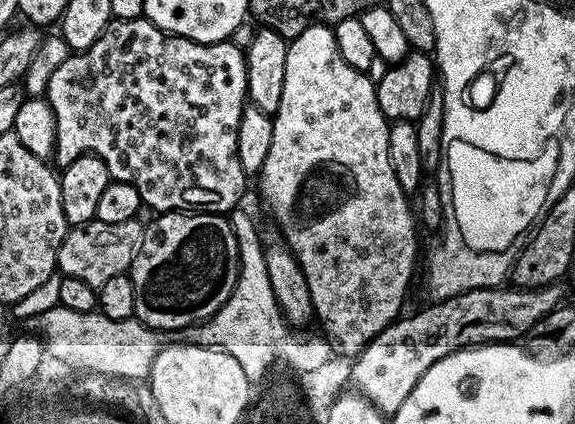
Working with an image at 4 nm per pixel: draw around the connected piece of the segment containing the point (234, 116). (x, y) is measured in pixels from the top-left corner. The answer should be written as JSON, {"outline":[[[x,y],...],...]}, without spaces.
{"outline":[[[143,17],[141,19],[114,19],[110,26],[106,28],[106,32],[98,38],[96,42],[84,51],[73,52],[64,63],[52,73],[52,78],[49,82],[49,87],[46,90],[46,100],[50,105],[53,115],[55,117],[56,127],[56,144],[54,146],[53,158],[57,161],[59,168],[67,167],[72,161],[76,160],[81,155],[96,155],[102,158],[104,163],[108,166],[108,171],[111,178],[115,182],[130,183],[140,193],[143,204],[147,208],[151,207],[154,213],[229,213],[239,206],[238,203],[242,199],[242,190],[246,187],[246,179],[248,179],[247,172],[243,171],[240,165],[240,157],[236,153],[236,141],[238,140],[238,130],[240,129],[240,117],[243,109],[248,105],[248,96],[246,93],[246,56],[241,46],[237,47],[234,41],[223,41],[221,43],[197,43],[191,39],[182,39],[178,35],[168,35],[161,31],[155,23],[151,23],[149,19]]]}

